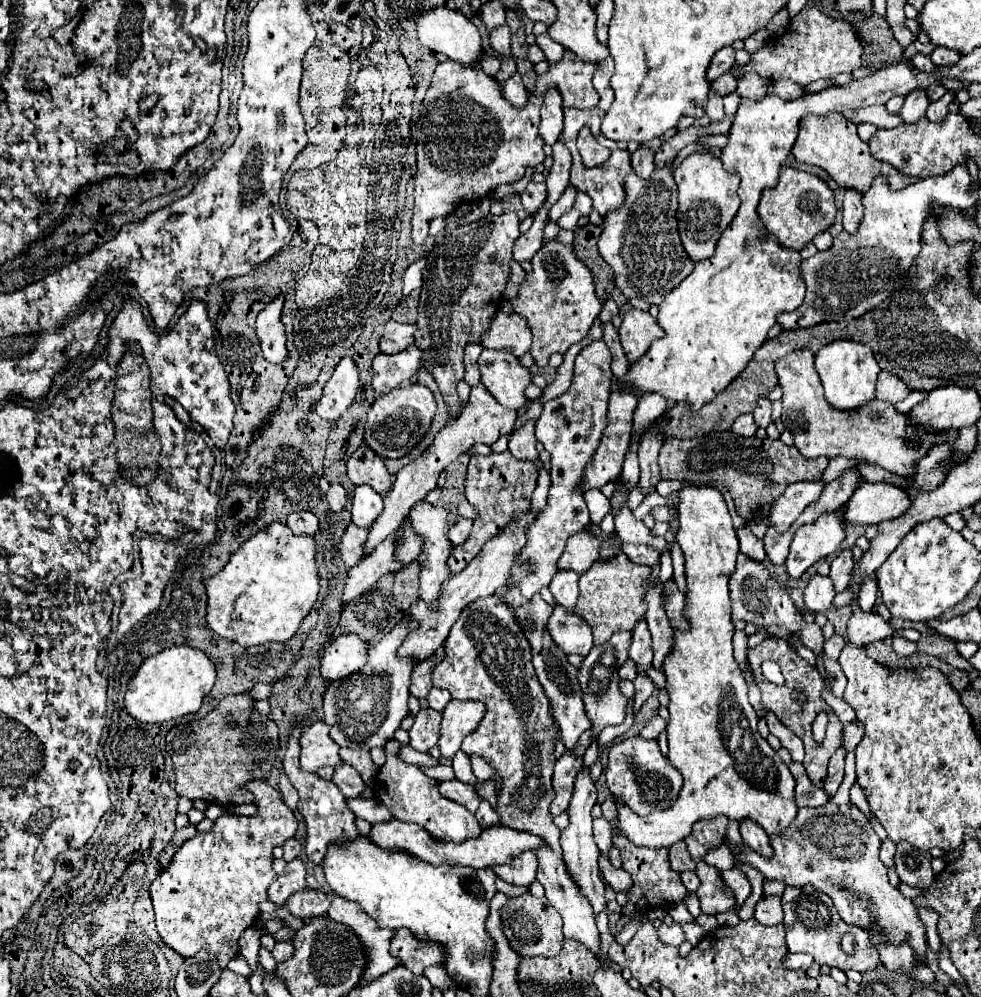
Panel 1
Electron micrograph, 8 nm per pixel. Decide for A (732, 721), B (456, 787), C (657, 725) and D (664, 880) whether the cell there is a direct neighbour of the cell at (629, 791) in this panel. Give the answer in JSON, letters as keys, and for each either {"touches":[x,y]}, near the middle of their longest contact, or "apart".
{"A":{"touches":[674,799]},"B":"apart","C":{"touches":[647,738]},"D":"apart"}

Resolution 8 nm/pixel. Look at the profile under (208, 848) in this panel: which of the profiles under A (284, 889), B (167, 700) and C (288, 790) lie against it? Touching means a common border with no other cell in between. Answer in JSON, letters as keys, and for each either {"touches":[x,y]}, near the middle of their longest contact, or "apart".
{"A":{"touches":[269,886]},"B":"apart","C":{"touches":[284,802]}}

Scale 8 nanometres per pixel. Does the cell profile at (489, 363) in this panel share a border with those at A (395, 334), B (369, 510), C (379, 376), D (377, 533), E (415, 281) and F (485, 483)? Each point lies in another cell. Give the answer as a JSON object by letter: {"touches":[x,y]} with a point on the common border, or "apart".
{"A":"apart","B":"apart","C":"apart","D":{"touches":[495,398]},"E":"apart","F":"apart"}

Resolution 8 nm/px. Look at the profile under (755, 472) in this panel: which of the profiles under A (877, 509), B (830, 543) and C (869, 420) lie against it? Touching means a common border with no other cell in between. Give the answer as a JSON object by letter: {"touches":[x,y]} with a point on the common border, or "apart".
{"A":"apart","B":"apart","C":{"touches":[810,458]}}

